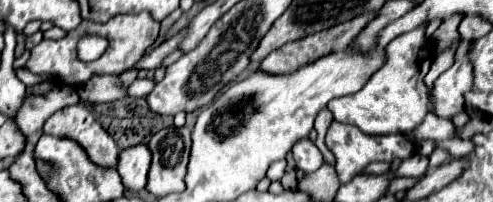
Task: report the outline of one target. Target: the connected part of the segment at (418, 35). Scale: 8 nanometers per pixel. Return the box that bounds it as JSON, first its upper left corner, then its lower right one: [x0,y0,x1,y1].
[329,26,433,134]

